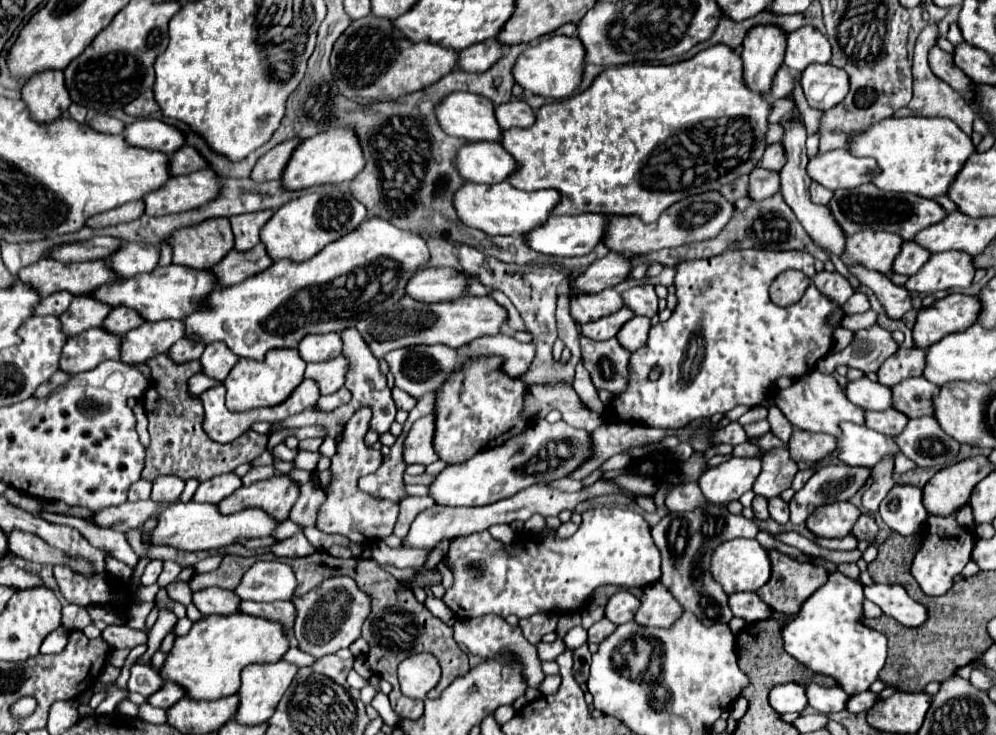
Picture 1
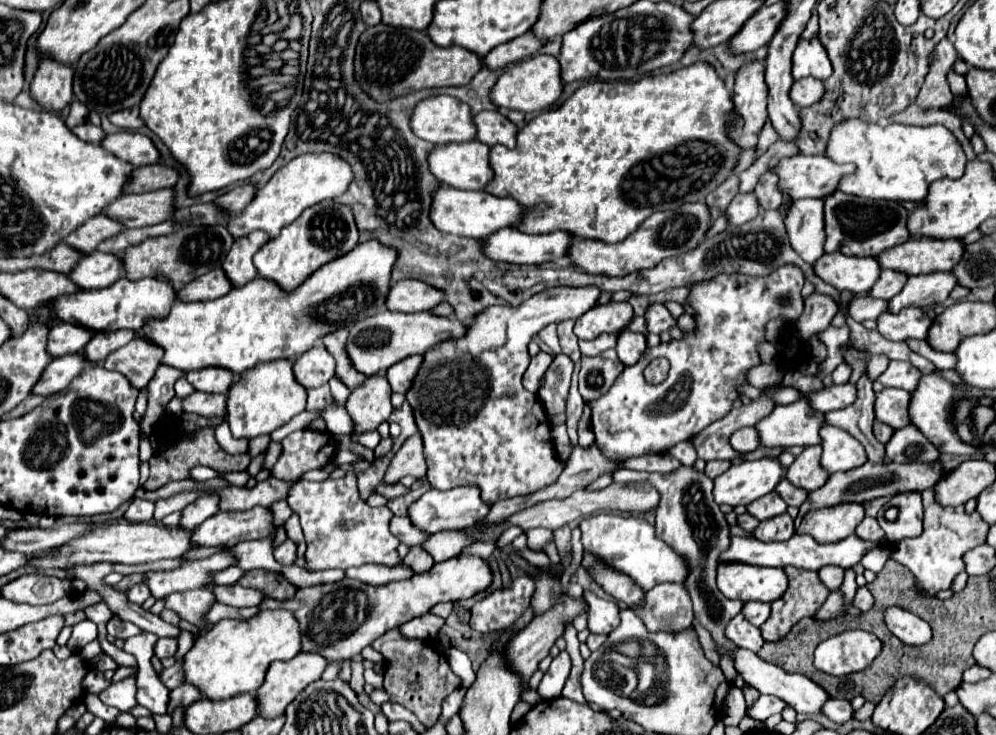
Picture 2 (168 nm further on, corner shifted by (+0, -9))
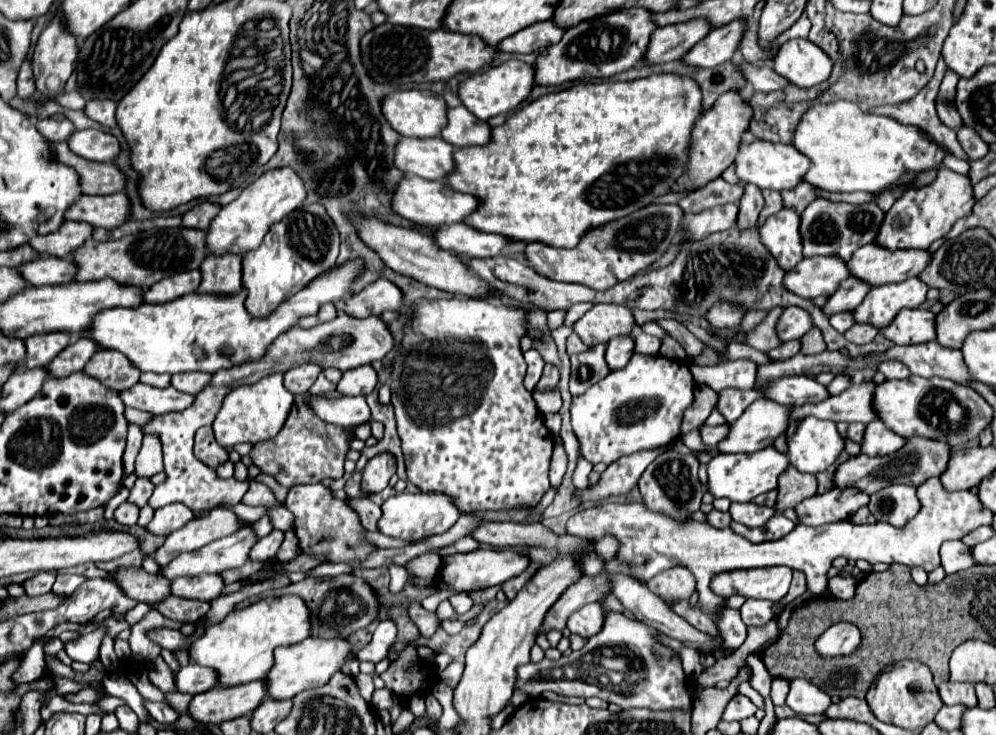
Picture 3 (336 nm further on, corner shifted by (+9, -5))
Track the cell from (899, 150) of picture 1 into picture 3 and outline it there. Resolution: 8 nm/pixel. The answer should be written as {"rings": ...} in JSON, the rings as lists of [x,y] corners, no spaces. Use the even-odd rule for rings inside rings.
{"rings":[[[836,101],[828,105],[820,103],[808,109],[800,125],[796,127],[794,147],[812,159],[812,167],[804,179],[824,191],[834,191],[834,193],[852,193],[852,191],[878,193],[898,185],[906,173],[922,173],[922,171],[938,169],[938,165],[942,165],[944,157],[948,155],[940,145],[934,143],[928,131],[920,127],[908,127],[908,125],[896,123],[892,117],[866,113],[850,101]]]}

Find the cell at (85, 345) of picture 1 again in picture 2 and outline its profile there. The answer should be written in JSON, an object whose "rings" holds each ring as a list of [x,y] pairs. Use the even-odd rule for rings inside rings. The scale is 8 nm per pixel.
{"rings":[[[77,353],[77,355],[65,355],[61,359],[53,359],[43,375],[39,377],[39,381],[35,383],[35,387],[31,389],[33,395],[41,395],[41,397],[49,397],[57,391],[63,391],[69,381],[79,375],[83,371],[83,367],[87,367],[89,363],[85,363],[83,355]]]}

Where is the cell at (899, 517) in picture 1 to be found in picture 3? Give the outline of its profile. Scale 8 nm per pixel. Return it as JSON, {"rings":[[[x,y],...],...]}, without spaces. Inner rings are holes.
{"rings":[[[890,485],[876,495],[870,495],[868,509],[878,521],[886,521],[894,527],[904,527],[920,511],[920,501],[914,487]]]}

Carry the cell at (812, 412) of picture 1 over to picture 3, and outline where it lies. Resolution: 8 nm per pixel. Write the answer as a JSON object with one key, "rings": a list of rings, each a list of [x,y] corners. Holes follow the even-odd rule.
{"rings":[[[758,399],[730,425],[730,433],[722,443],[718,443],[718,451],[754,453],[764,447],[772,447],[774,439],[788,429],[792,409],[792,405]]]}

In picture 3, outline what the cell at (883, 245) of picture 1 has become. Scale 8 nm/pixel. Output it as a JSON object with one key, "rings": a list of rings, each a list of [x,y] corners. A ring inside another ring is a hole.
{"rings":[[[818,255],[802,259],[792,271],[788,271],[784,285],[800,297],[814,299],[818,295],[832,295],[842,279],[848,277],[852,277],[852,273],[844,259],[836,259],[836,255]]]}

